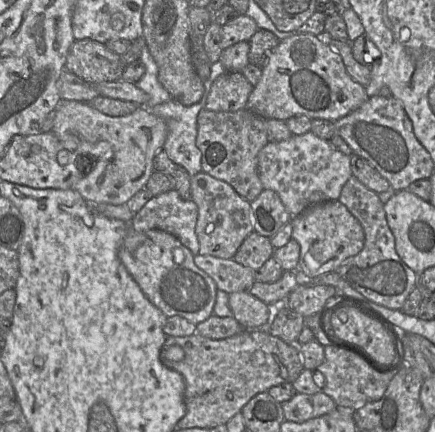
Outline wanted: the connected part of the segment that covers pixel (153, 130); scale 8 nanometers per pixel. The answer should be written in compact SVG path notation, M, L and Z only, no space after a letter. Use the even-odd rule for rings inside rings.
M61 99L54 109L52 132L66 150L89 154L95 160L93 169L74 189L91 205L122 205L146 187L155 170L154 157L163 148L168 129L162 118L149 112L149 107L114 117L94 109L88 102Z

